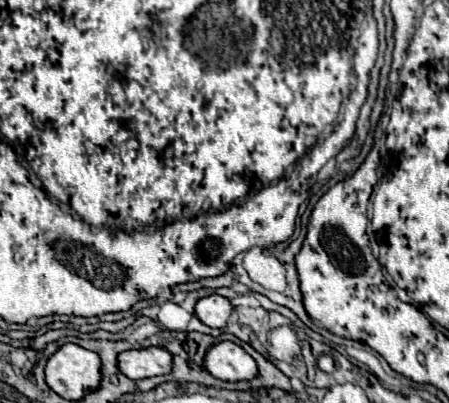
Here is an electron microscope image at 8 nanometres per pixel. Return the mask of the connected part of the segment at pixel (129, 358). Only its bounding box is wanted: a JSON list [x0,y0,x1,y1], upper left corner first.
[118,346,172,380]

